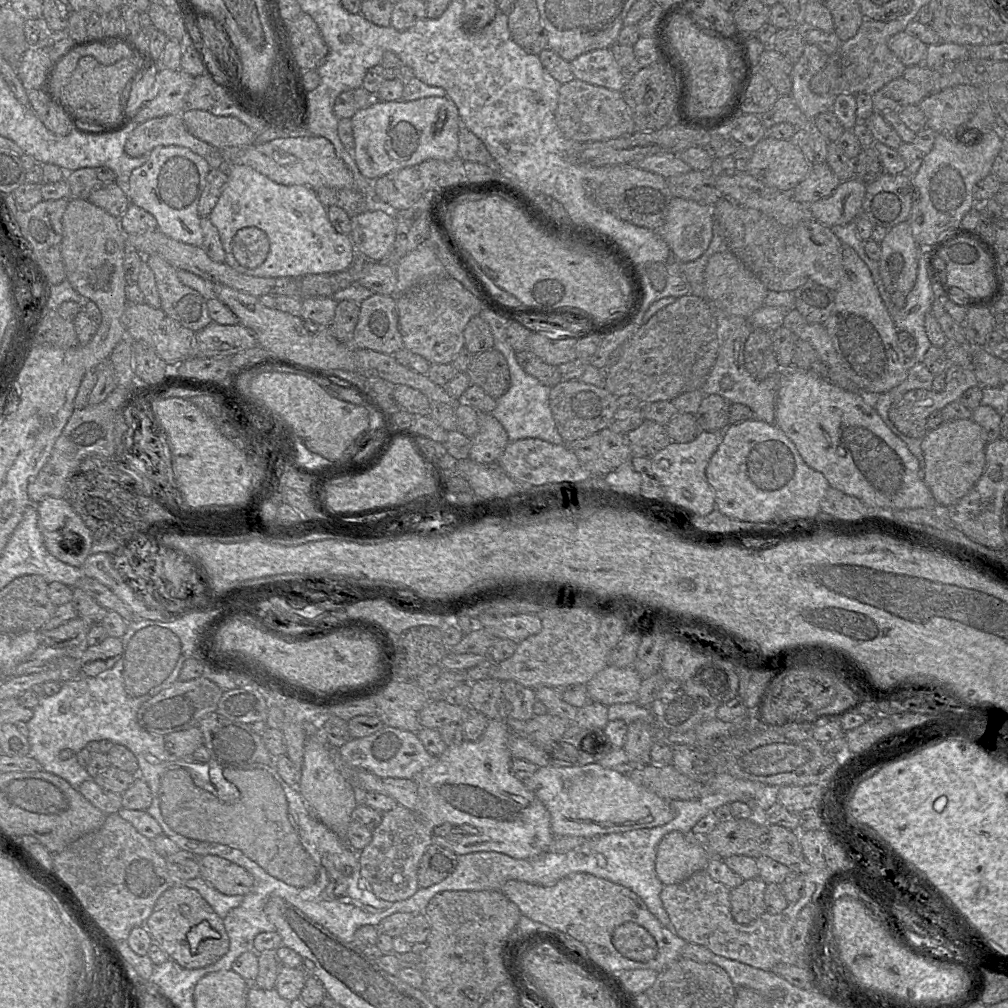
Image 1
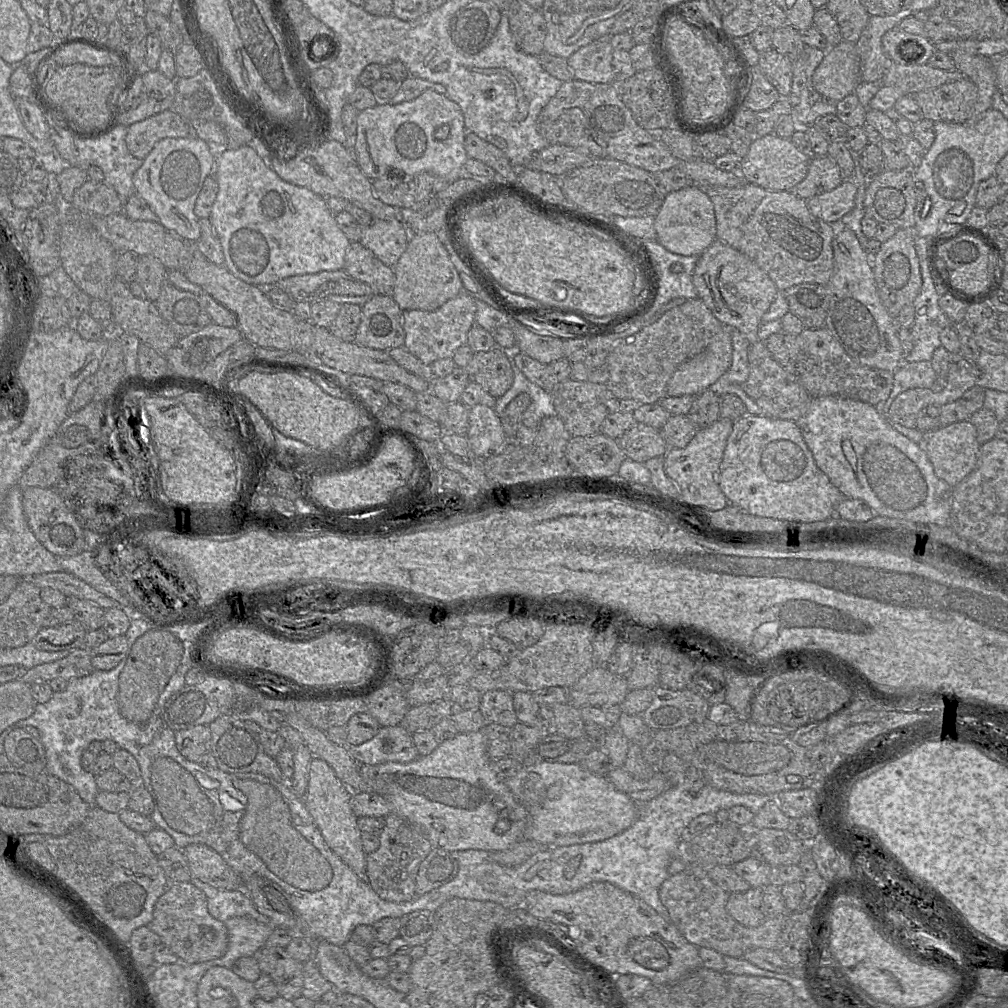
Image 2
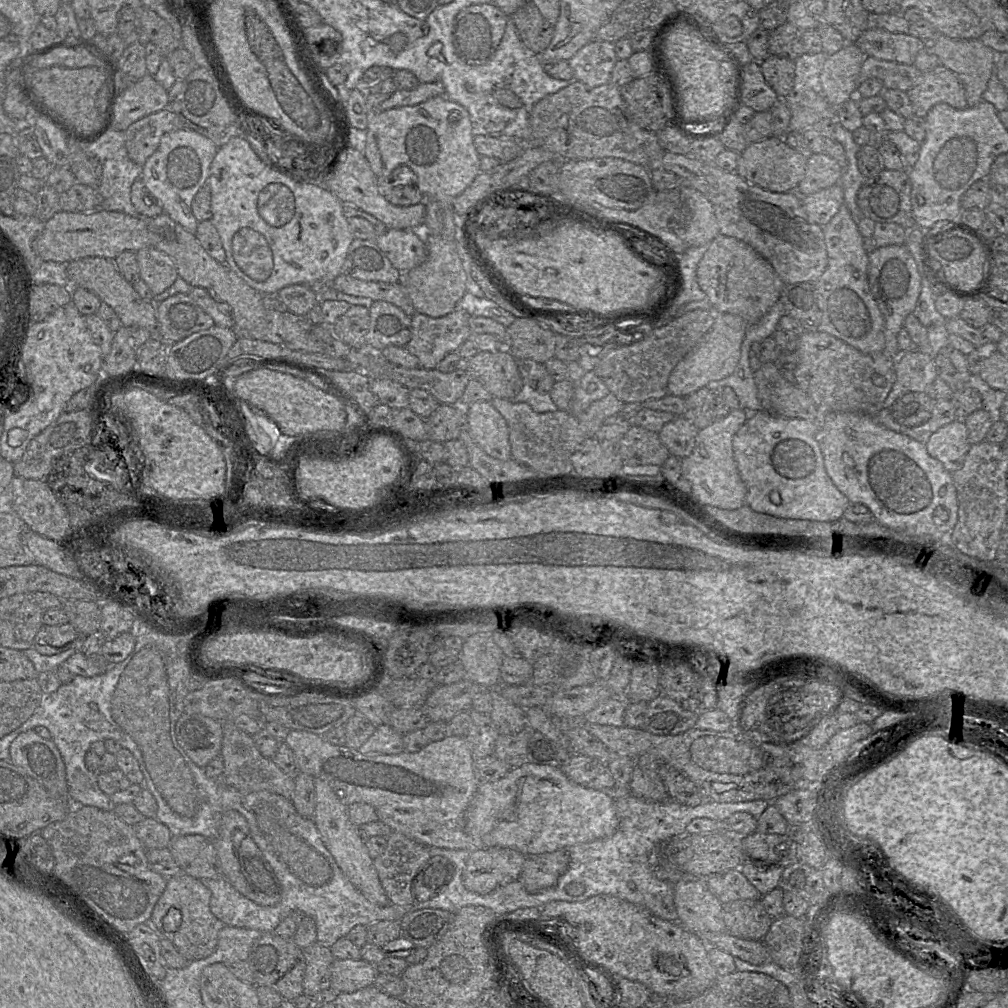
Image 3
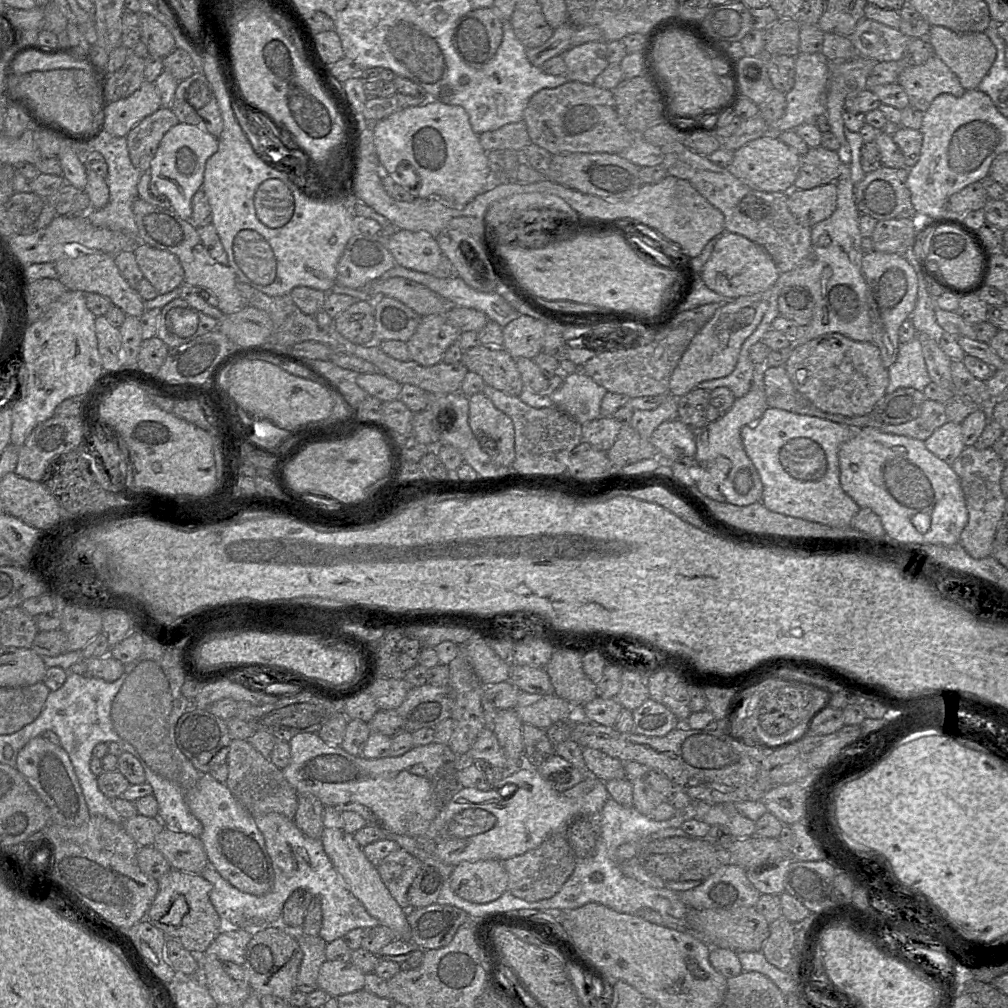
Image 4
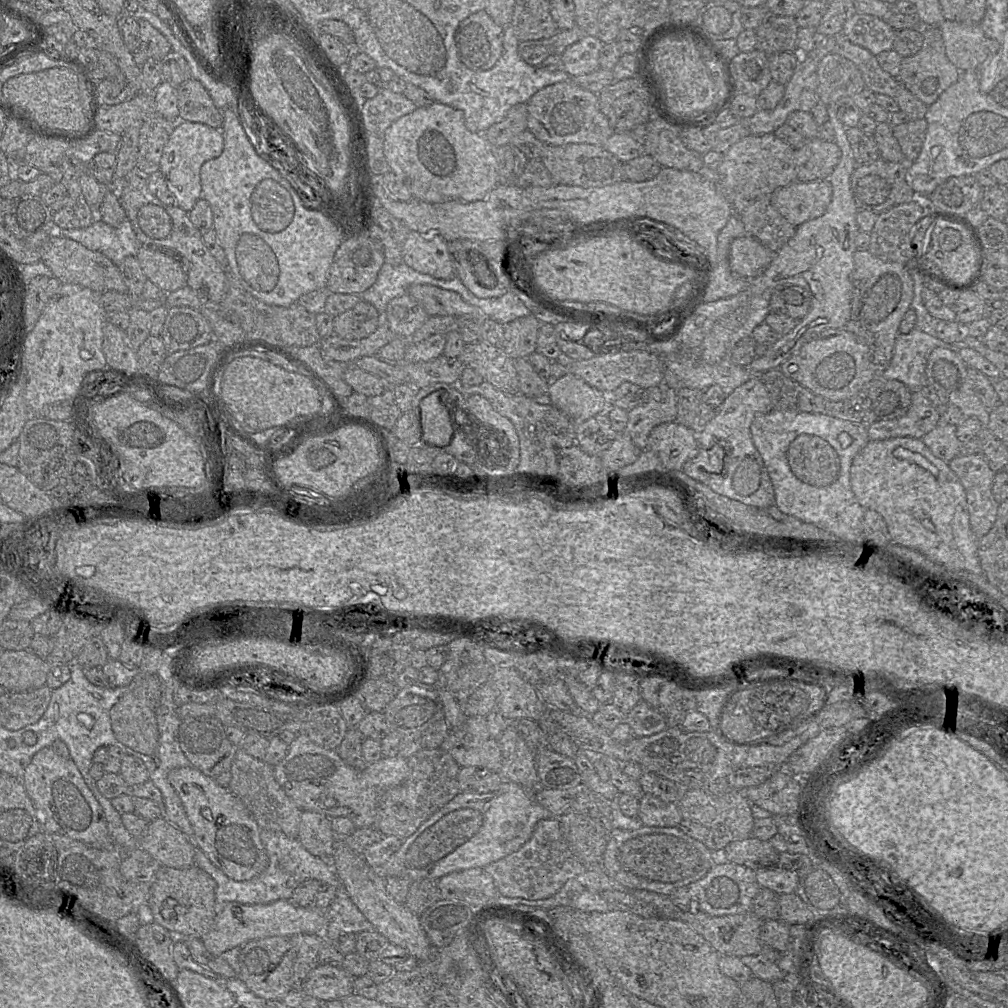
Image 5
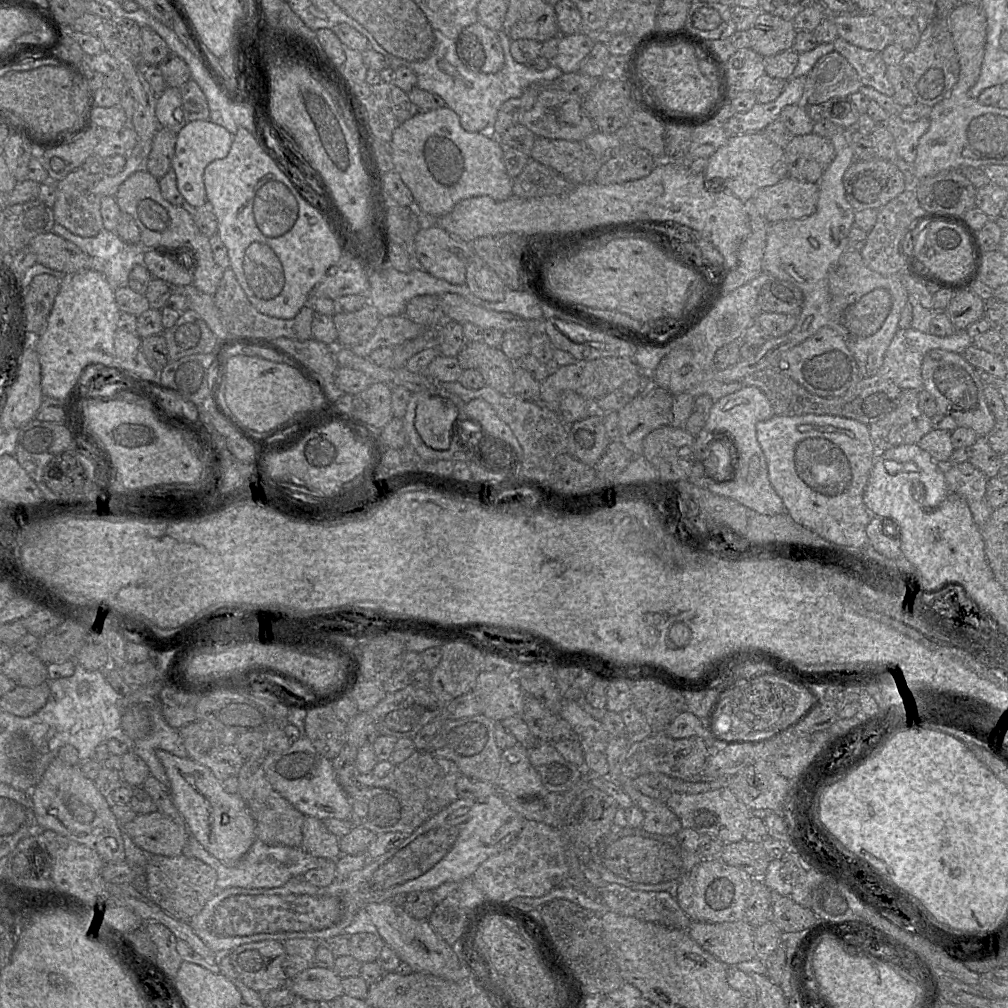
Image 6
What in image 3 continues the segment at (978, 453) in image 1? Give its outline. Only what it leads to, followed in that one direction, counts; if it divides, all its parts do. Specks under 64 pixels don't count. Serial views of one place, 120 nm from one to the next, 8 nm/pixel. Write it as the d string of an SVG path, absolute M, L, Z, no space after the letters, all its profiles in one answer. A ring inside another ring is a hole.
M956 418L937 429L926 441L925 447L929 455L940 461L948 472L958 470L970 448L964 420Z

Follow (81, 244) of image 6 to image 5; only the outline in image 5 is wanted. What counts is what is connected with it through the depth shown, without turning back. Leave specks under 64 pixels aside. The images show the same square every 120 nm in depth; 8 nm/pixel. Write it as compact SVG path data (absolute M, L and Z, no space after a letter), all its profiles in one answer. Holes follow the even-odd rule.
M96 218L87 227L57 231L62 236L75 240L90 250L101 252L117 266L125 257L136 256L142 246L128 218L117 227Z

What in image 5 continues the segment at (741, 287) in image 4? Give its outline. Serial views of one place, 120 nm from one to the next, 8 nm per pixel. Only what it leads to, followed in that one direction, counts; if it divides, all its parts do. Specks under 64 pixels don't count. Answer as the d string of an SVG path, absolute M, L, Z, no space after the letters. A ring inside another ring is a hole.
M743 236L732 241L729 249L729 266L733 274L754 279L771 264L774 254L752 236Z

